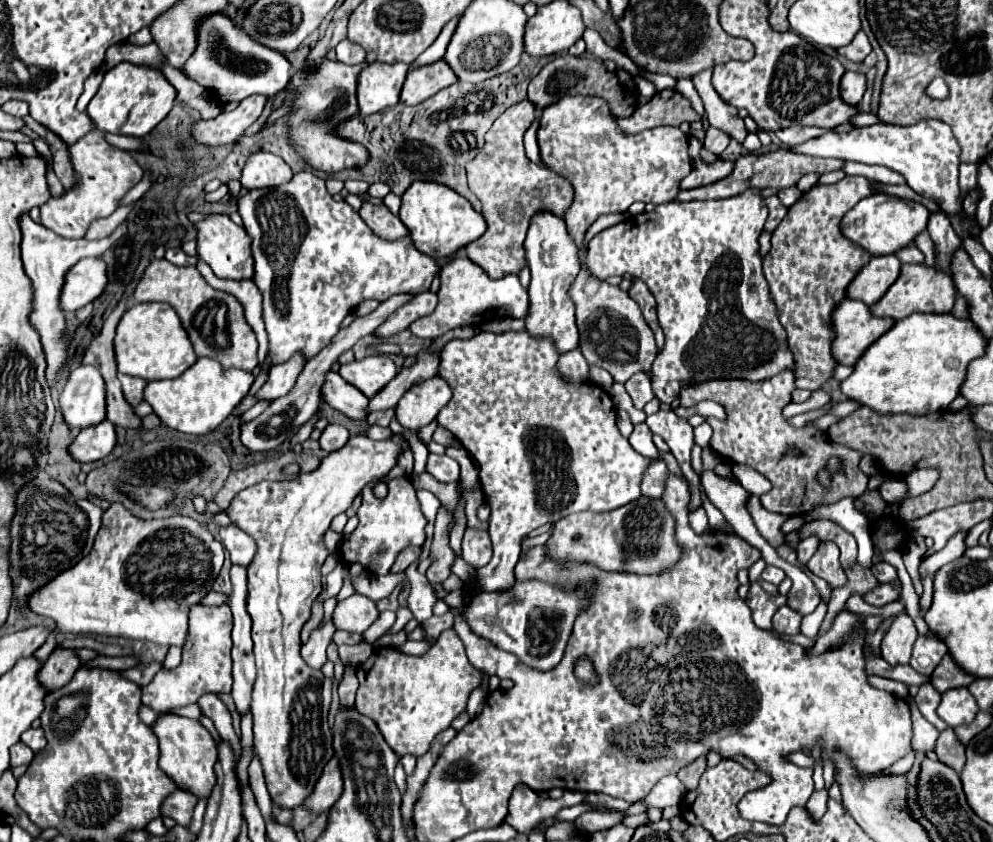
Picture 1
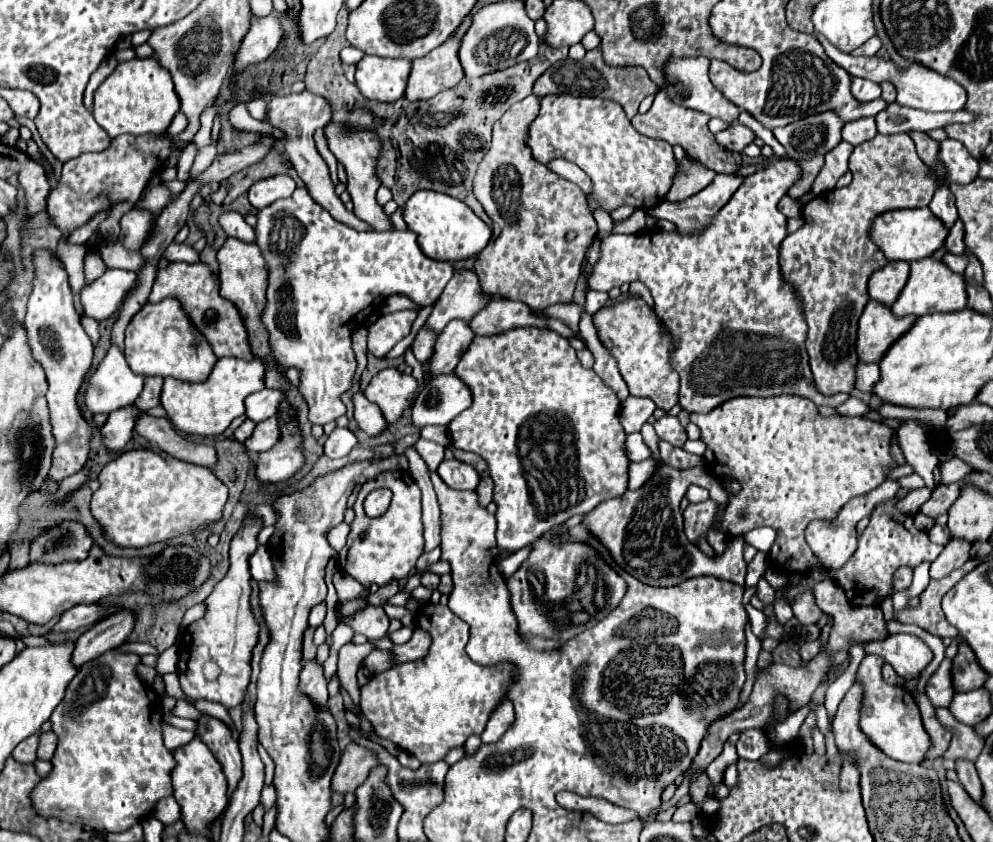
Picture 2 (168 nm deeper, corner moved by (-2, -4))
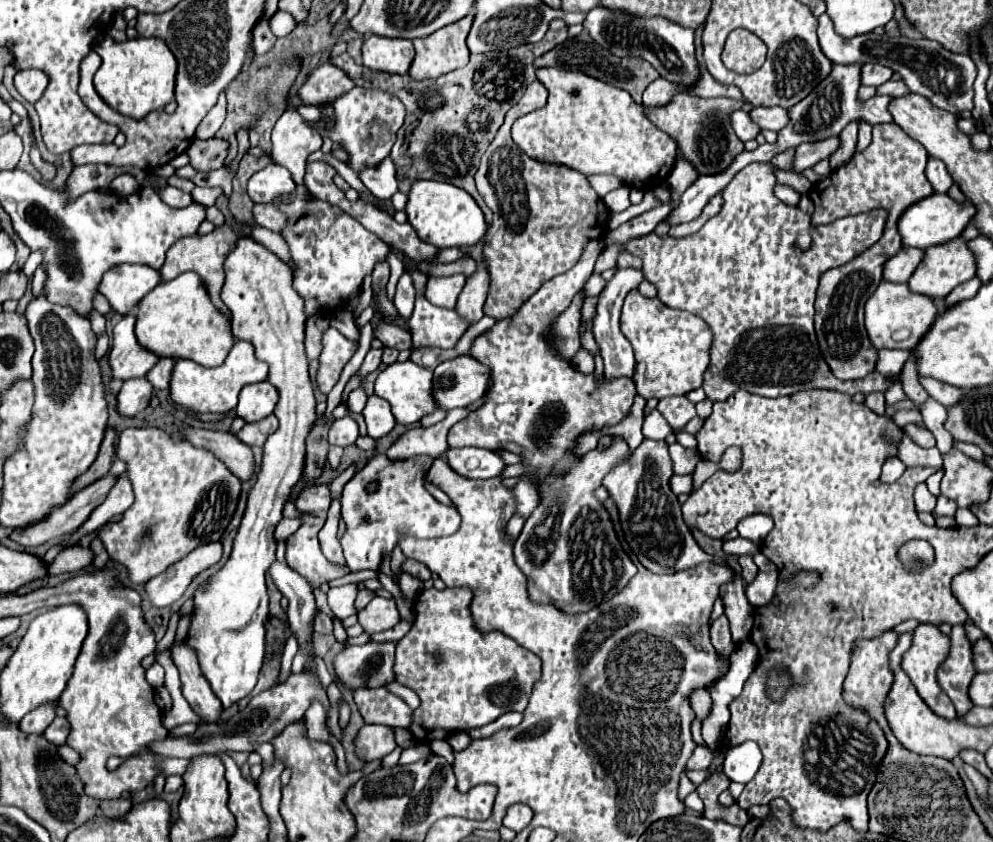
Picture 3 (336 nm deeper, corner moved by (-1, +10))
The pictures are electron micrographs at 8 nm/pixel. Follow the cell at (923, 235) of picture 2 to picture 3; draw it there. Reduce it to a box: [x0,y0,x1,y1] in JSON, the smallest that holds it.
[899,194,975,250]

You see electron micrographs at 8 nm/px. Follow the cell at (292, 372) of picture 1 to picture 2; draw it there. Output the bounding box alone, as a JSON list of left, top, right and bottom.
[246,388,284,422]

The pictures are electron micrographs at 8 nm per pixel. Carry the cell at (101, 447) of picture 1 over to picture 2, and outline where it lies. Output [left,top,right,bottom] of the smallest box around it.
[100,406,140,452]

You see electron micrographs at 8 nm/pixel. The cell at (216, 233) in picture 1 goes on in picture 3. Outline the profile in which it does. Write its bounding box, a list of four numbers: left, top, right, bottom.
[187,236,317,708]

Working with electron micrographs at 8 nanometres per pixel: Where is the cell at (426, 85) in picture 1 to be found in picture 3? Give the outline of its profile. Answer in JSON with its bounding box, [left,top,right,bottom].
[409,8,475,78]

